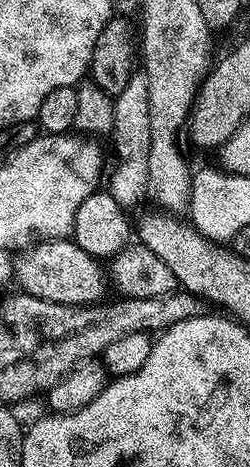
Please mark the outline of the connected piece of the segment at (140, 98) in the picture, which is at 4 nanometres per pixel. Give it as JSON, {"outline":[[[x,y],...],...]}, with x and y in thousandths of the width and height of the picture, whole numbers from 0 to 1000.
{"outline":[[[572,148],[528,154],[520,173],[504,173],[504,191],[456,206],[456,268],[440,291],[448,315],[464,321],[464,360],[448,377],[428,377],[424,400],[500,448],[528,448],[528,441],[592,418],[592,381],[600,379],[600,173],[584,169]]]}

